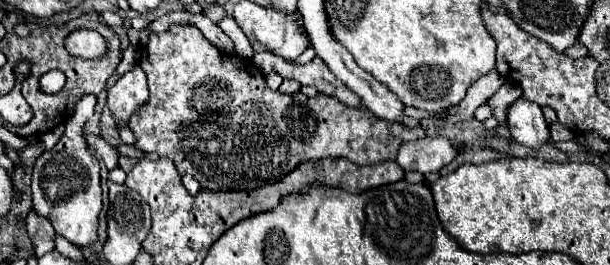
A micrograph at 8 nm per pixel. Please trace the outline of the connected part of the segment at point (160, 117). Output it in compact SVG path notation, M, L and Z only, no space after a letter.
M171 25L167 33L151 35L147 47L141 49L139 65L149 79L149 99L129 121L135 135L133 147L169 157L181 175L191 175L211 191L257 189L279 181L299 163L321 157L347 157L357 165L393 161L401 143L425 135L421 127L407 129L381 121L367 109L345 107L323 93L307 97L303 93L273 91L265 83L265 75L249 59L219 51L195 25Z

